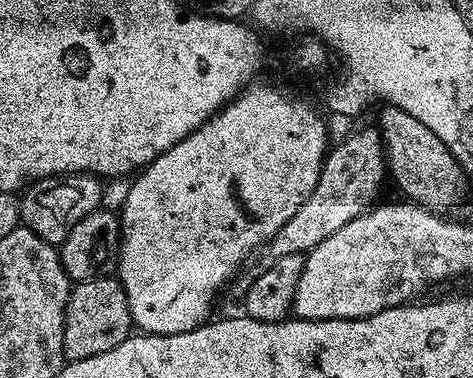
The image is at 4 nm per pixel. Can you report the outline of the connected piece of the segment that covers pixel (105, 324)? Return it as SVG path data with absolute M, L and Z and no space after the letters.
M116 276L79 281L70 288L63 327L66 362L91 359L91 355L103 355L103 351L119 347L119 343L128 339L134 329L131 311L127 307L127 295Z

